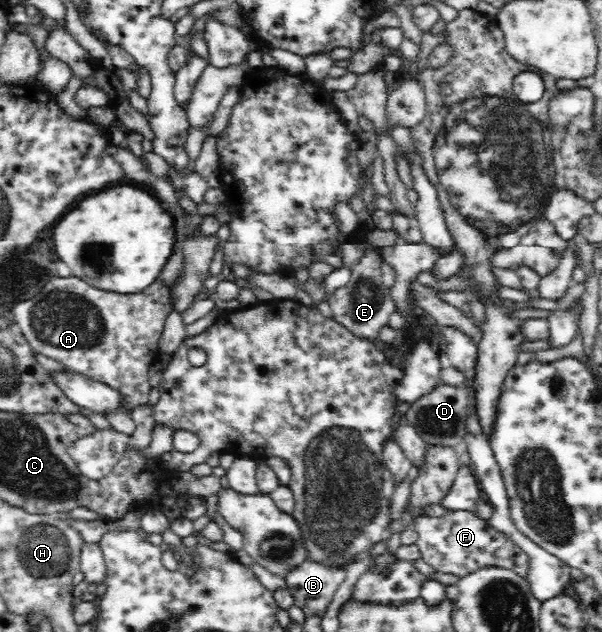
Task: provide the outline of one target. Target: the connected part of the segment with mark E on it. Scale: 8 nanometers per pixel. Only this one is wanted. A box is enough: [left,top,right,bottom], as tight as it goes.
[327,246,395,340]

